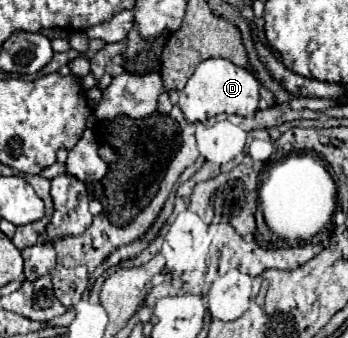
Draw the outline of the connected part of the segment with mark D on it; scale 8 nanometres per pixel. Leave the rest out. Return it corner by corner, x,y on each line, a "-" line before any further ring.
208,58
200,62
190,76
188,84
180,92
180,110
184,112
188,122
206,122
218,114
238,114
238,116
254,116
260,100
260,84
258,80
242,66
232,64
226,58

